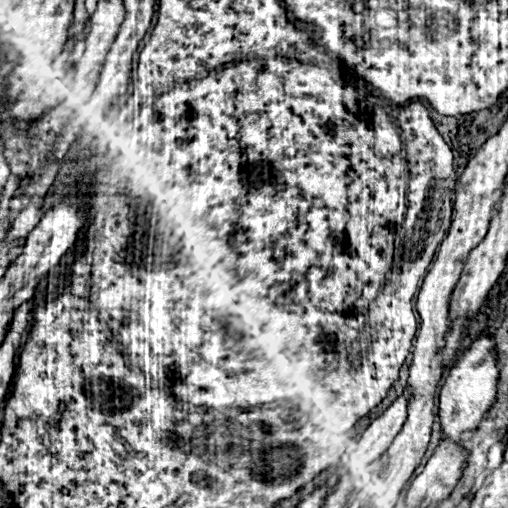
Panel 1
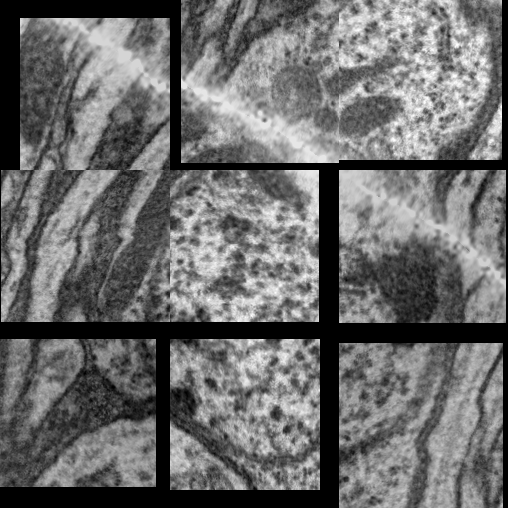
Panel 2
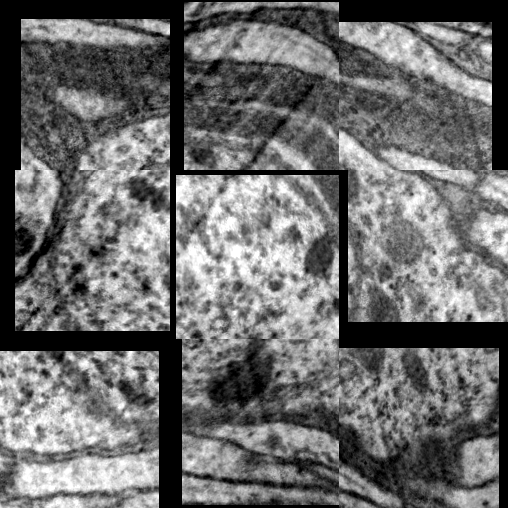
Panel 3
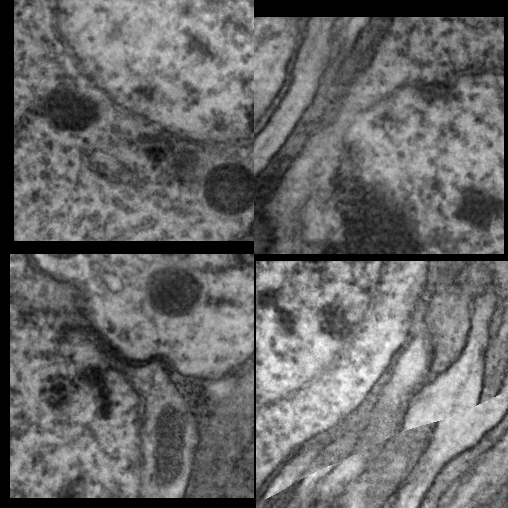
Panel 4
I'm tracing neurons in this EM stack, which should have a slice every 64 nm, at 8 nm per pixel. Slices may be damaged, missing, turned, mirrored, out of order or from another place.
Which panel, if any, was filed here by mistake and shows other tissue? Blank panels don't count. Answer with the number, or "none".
none

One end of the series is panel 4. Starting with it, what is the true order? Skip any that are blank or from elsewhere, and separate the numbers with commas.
4, 1, 2, 3

